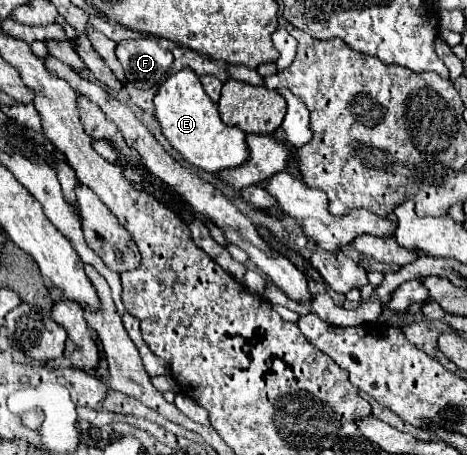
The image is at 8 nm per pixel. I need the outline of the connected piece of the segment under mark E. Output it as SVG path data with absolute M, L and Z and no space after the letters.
M183 68L171 74L155 96L155 118L161 124L163 134L169 144L193 166L205 172L221 172L229 168L237 168L249 160L249 146L245 142L247 134L239 128L229 128L221 122L217 104L211 102L199 82L199 78Z

